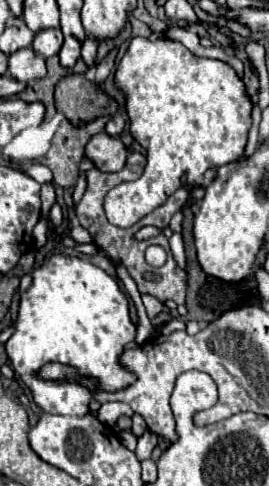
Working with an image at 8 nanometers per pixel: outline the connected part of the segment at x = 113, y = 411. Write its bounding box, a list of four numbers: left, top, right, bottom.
[98,401,132,427]

